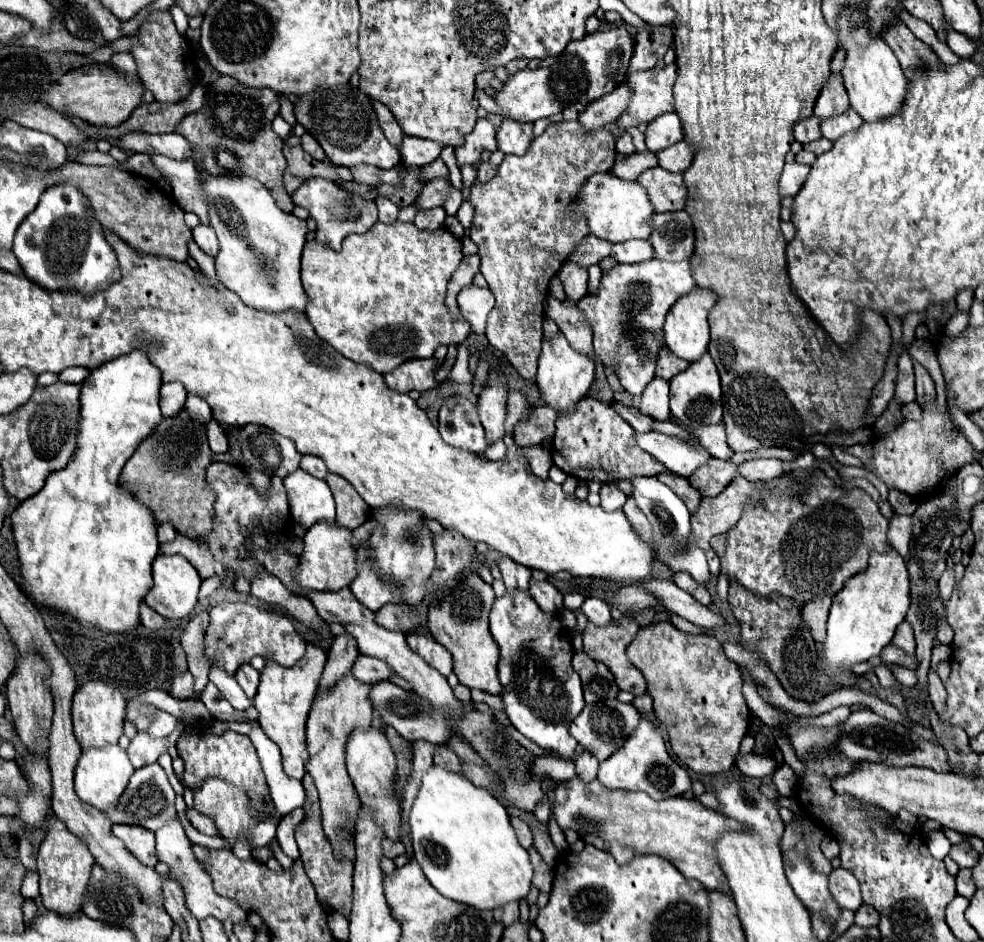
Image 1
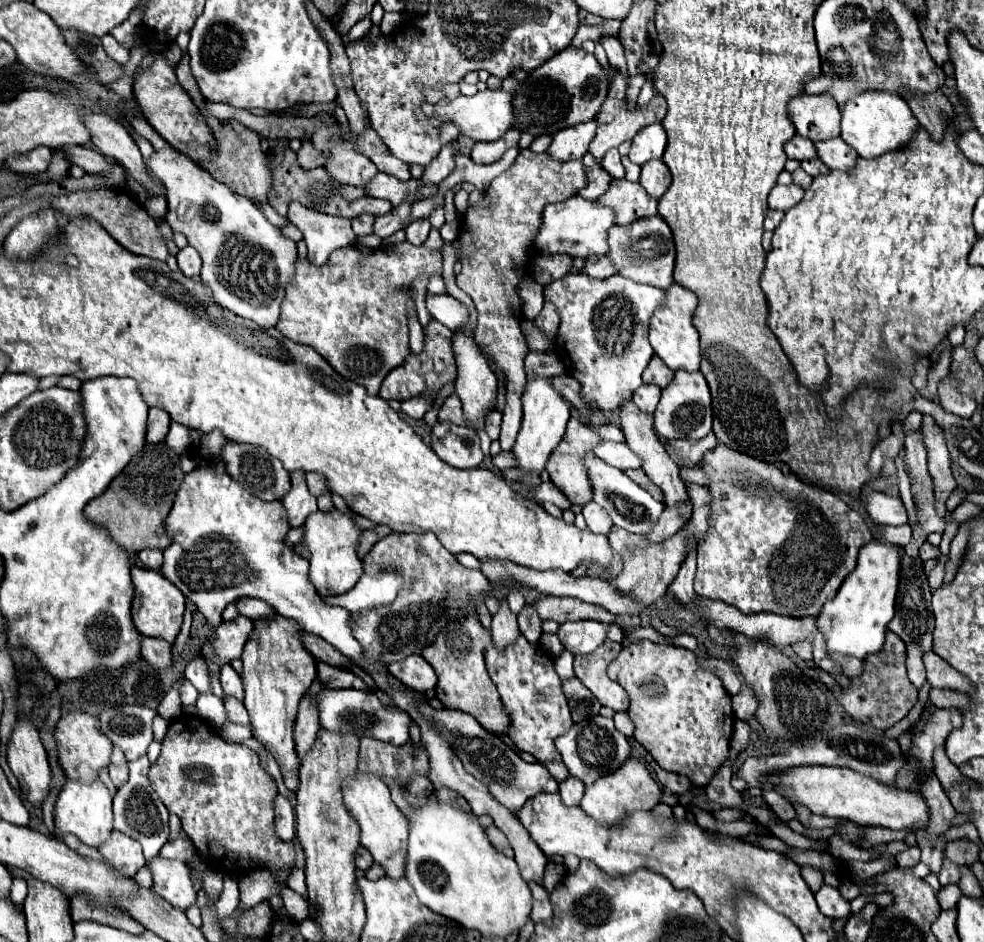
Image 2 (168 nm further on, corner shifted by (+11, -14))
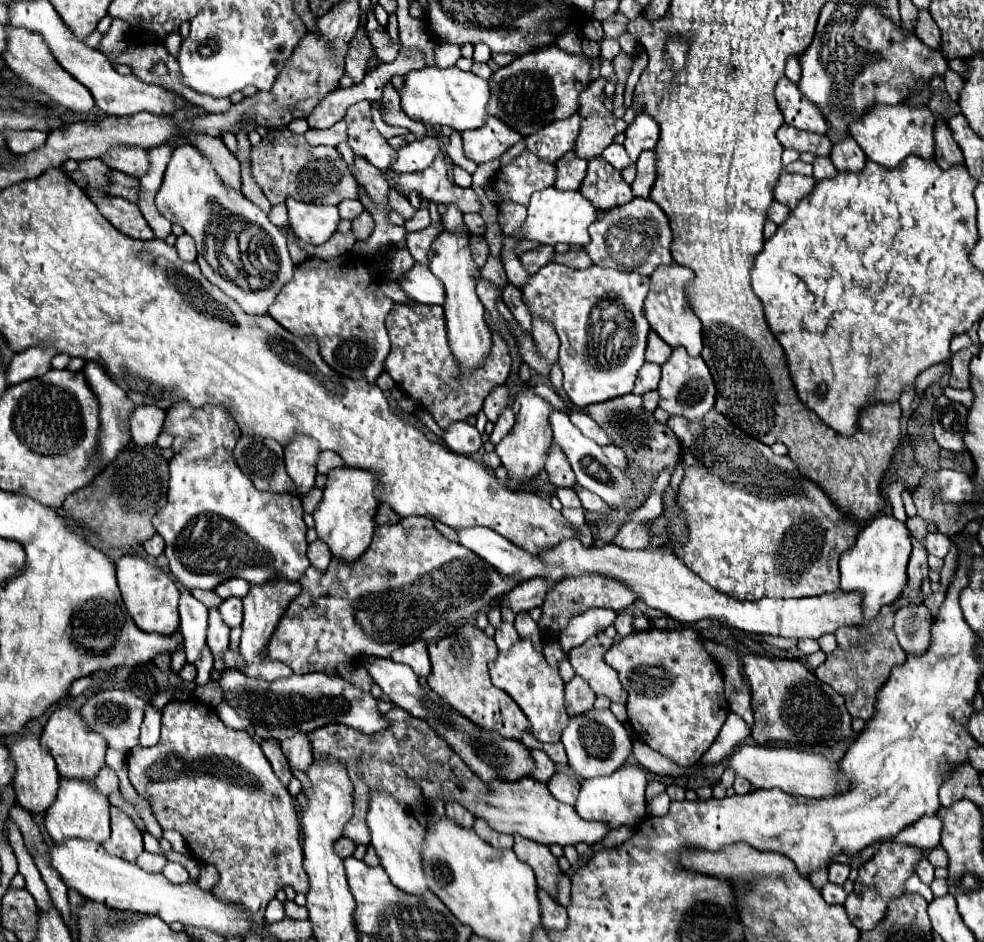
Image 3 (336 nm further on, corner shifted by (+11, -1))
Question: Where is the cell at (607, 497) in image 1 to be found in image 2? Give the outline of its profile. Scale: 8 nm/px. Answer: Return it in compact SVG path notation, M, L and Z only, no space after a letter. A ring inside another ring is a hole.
M586 502L582 506L582 514L586 518L586 524L596 534L608 534L612 528L612 520L604 508L600 508L596 502Z

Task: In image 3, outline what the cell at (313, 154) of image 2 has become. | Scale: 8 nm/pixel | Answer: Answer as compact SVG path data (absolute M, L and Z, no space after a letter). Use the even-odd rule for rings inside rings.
M338 121L330 129L322 129L322 131L308 129L308 133L304 137L306 137L308 145L312 145L312 147L316 147L316 145L332 145L332 147L336 147L340 141L346 139L346 121Z

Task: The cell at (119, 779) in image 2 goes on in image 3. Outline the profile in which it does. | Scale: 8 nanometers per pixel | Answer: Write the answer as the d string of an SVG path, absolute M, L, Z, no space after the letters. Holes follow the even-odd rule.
M102 767L100 773L96 775L96 787L108 797L112 791L118 789L118 777L110 767Z

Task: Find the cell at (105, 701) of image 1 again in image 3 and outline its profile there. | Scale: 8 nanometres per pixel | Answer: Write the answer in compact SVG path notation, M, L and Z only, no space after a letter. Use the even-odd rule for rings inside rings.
M60 707L50 715L40 735L40 745L50 755L54 755L58 773L62 775L60 779L94 779L96 773L106 765L104 755L108 749L108 741L100 733L94 733L92 729L88 729L86 723L82 721L80 711L72 707Z

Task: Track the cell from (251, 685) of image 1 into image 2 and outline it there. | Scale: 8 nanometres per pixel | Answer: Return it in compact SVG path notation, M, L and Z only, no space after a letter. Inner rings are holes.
M224 664L220 670L222 670L220 672L220 684L224 688L224 696L234 696L234 698L242 700L244 698L244 686L242 686L238 672L230 664Z

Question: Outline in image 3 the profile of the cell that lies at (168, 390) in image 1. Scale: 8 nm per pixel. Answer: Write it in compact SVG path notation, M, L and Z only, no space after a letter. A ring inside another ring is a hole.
M142 405L136 407L132 421L130 421L130 431L132 439L136 445L152 445L158 439L158 433L162 431L166 419L166 411L162 411L156 405Z

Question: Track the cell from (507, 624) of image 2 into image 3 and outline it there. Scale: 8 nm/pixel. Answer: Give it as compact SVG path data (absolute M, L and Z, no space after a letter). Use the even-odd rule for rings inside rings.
M502 621L502 625L496 629L496 635L494 635L494 641L496 641L496 645L498 645L500 651L510 649L510 645L516 643L518 639L520 637L518 637L514 625L512 623L506 623L506 621Z

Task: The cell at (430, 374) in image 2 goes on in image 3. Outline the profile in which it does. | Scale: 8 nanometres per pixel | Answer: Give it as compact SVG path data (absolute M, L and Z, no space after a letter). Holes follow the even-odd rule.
M410 301L408 305L396 303L386 317L386 327L392 341L392 351L386 357L384 371L402 391L406 391L410 397L416 397L418 405L428 409L442 429L454 421L466 419L468 415L478 415L486 395L494 387L504 385L508 379L510 353L506 341L496 331L492 331L492 353L480 367L480 373L476 373L472 381L460 381L460 377L456 377L456 359L452 357L446 341L446 321L442 307L420 305L416 301Z

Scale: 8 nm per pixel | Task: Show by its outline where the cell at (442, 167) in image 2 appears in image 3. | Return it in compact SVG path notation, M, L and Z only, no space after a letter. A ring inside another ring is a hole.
M434 137L414 141L402 149L398 149L398 159L390 169L398 173L418 173L432 165L436 155L440 153L440 141Z

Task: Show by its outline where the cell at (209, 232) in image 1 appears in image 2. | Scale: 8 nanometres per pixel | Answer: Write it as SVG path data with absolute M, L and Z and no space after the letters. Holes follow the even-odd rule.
M186 246L178 252L176 256L178 260L178 268L182 270L184 276L198 276L200 274L200 268L202 268L202 260L200 260L200 254L192 248L192 246Z

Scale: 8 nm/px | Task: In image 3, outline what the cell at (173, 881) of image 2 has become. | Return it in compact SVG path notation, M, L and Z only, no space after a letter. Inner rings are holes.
M166 863L162 875L170 881L170 883L188 883L188 871L180 865L180 863Z

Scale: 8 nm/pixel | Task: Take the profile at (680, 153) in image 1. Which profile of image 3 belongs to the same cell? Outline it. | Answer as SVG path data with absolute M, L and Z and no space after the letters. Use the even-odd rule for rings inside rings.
M644 151L638 161L636 161L638 173L632 183L632 191L636 197L650 197L652 185L656 181L656 153L654 151Z

